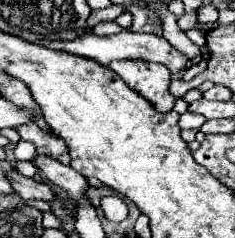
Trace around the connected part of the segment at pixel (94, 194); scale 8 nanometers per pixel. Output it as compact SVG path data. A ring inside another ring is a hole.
M87 187L87 199L91 201L91 205L95 207L95 209L99 209L99 199L101 197L105 197L105 195L115 195L115 191L111 189L111 187L99 187L99 189L95 189L95 187Z

